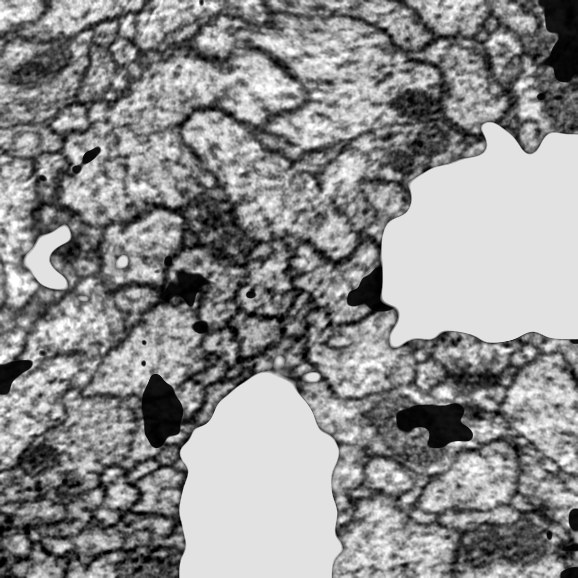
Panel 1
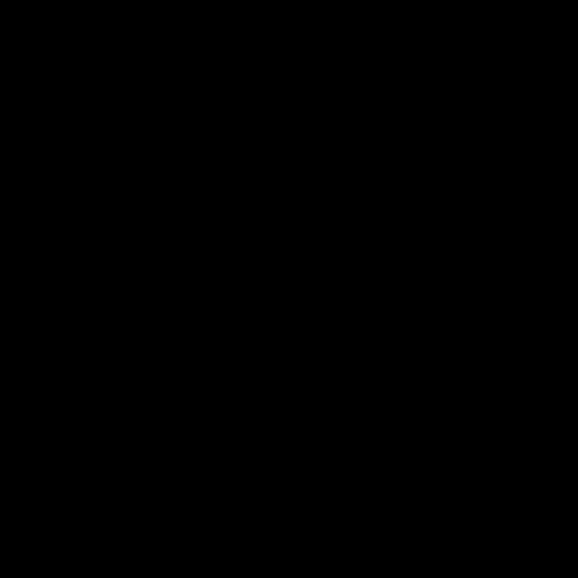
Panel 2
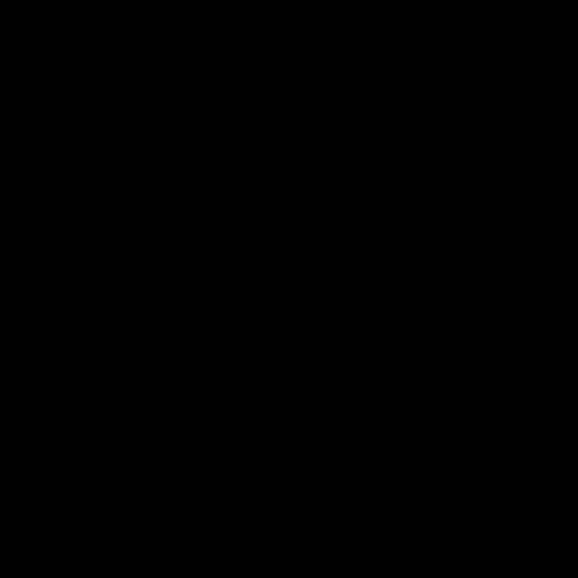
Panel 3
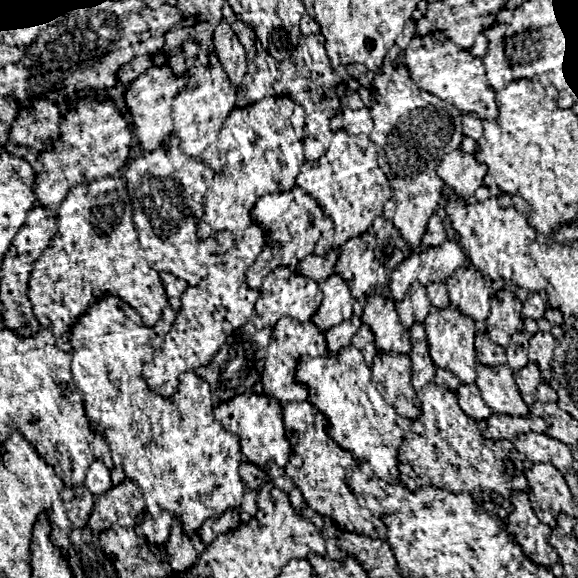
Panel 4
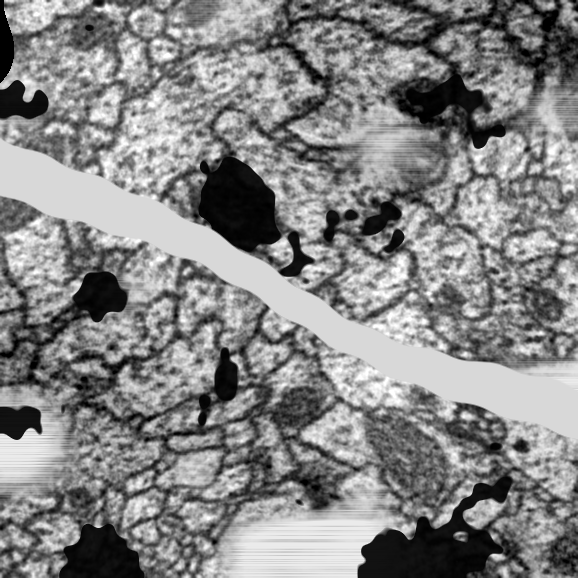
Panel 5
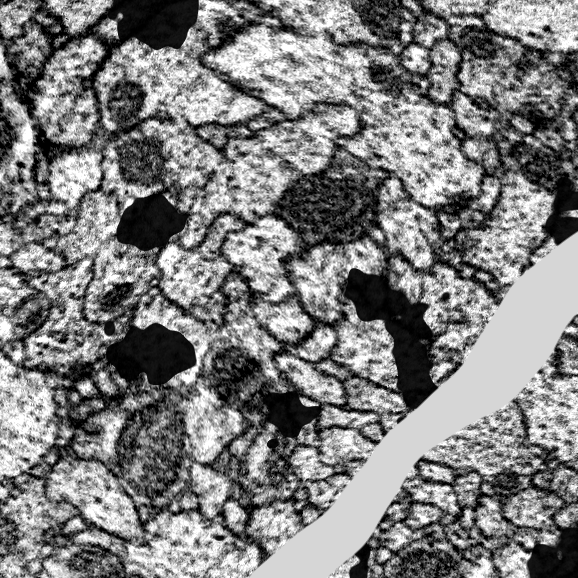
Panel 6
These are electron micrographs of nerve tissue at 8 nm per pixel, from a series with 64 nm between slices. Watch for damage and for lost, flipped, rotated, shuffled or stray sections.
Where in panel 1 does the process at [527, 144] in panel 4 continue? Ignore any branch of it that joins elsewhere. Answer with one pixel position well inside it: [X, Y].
[377, 559]

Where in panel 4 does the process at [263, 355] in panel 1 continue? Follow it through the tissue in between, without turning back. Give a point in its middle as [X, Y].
[367, 261]

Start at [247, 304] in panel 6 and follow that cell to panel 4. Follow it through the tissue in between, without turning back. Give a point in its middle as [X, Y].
[318, 268]

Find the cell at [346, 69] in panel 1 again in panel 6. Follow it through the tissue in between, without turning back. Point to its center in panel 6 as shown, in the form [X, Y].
[158, 71]

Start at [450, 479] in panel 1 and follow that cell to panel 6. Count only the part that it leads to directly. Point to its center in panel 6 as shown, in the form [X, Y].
[105, 504]

